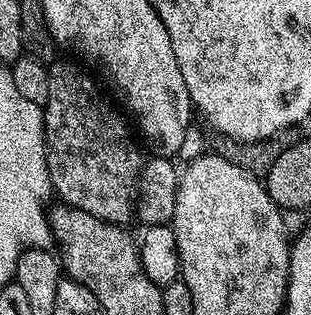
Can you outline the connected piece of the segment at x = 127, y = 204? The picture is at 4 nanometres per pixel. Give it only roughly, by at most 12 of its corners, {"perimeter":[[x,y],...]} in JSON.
{"perimeter":[[48,66],[52,189],[128,224],[145,155],[76,66]]}

